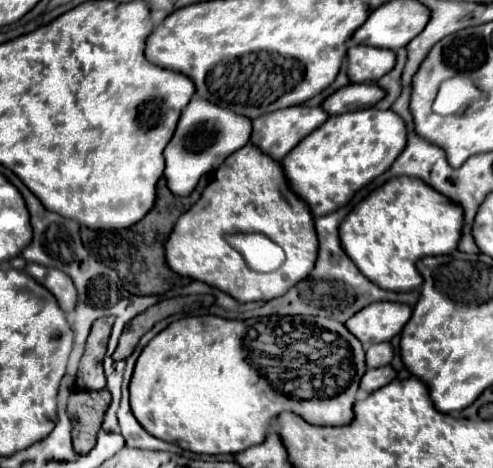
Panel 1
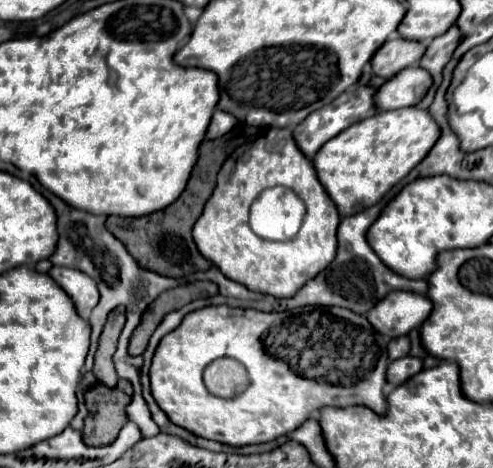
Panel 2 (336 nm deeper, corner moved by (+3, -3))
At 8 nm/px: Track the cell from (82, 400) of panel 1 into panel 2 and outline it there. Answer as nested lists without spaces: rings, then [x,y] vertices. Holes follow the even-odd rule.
[[[119,381],[115,389],[97,385],[85,393],[85,405],[89,409],[83,429],[85,445],[109,445],[117,437],[119,429],[127,423],[125,407],[131,401],[131,391],[131,383]]]

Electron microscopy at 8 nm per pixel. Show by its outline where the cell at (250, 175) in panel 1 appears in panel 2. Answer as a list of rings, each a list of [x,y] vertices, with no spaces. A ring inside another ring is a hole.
[[[269,129],[245,151],[233,153],[217,175],[217,185],[193,227],[193,241],[199,253],[225,277],[245,285],[249,291],[291,297],[309,279],[321,273],[337,251],[339,213],[319,183],[313,163],[299,151],[291,129]],[[267,187],[289,187],[305,201],[307,215],[295,239],[277,243],[257,237],[249,227],[249,205]]]

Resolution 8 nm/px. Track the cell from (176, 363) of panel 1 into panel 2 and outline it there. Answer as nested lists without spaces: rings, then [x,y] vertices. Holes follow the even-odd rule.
[[[227,305],[203,307],[189,313],[177,329],[167,333],[153,355],[149,379],[151,395],[171,423],[191,431],[197,437],[219,441],[231,447],[273,441],[299,427],[313,411],[321,407],[363,405],[377,415],[387,409],[383,397],[387,369],[385,337],[377,333],[363,315],[355,315],[343,307],[297,307],[283,313],[263,313],[255,309],[235,309]],[[233,357],[241,361],[249,373],[249,387],[233,397],[221,399],[211,395],[203,385],[203,369],[219,359]]]

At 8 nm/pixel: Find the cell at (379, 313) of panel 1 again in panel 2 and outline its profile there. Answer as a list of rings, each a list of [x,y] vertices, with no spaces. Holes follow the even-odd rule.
[[[391,291],[369,313],[367,321],[379,331],[391,331],[391,337],[407,335],[419,327],[431,313],[431,299],[425,295],[411,295],[411,291]]]

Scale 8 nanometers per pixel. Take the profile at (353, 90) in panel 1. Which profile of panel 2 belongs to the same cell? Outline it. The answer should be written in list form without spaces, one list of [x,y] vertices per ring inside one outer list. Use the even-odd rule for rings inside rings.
[[[419,67],[403,69],[375,91],[373,105],[377,107],[377,111],[411,107],[427,93],[429,85],[431,85],[431,75],[427,75],[427,71]]]

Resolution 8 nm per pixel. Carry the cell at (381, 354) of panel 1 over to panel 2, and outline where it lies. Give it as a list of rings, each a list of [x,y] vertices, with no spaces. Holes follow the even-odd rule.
[[[397,337],[397,339],[391,339],[389,343],[389,361],[395,361],[403,355],[409,353],[409,339],[407,337]]]

